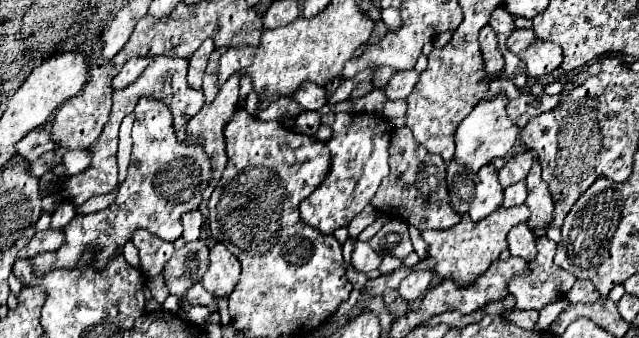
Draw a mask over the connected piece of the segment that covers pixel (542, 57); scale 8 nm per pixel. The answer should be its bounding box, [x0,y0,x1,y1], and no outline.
[506,29,562,79]

